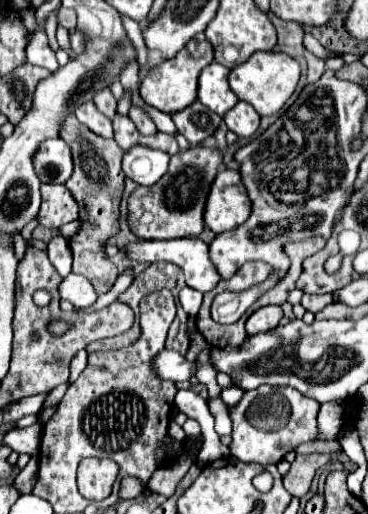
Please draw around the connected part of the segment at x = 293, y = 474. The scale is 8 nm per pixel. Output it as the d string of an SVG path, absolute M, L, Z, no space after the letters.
M337 449L335 453L309 453L309 455L297 455L295 461L291 463L289 473L283 477L283 485L291 495L303 497L309 487L311 481L315 477L315 471L321 469L323 465L327 465L329 461L333 461L343 449Z

